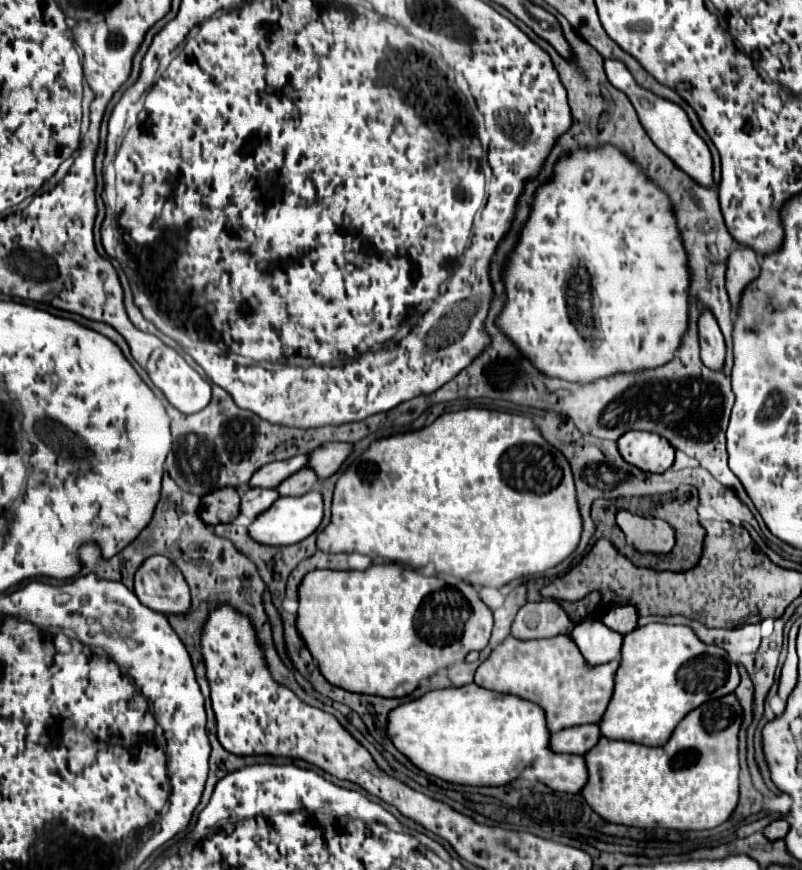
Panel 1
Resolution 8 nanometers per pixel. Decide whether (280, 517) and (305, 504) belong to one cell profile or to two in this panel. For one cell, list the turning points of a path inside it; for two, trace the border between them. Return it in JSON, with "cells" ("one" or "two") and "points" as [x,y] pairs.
{"cells":"one","points":[[292,506]]}

